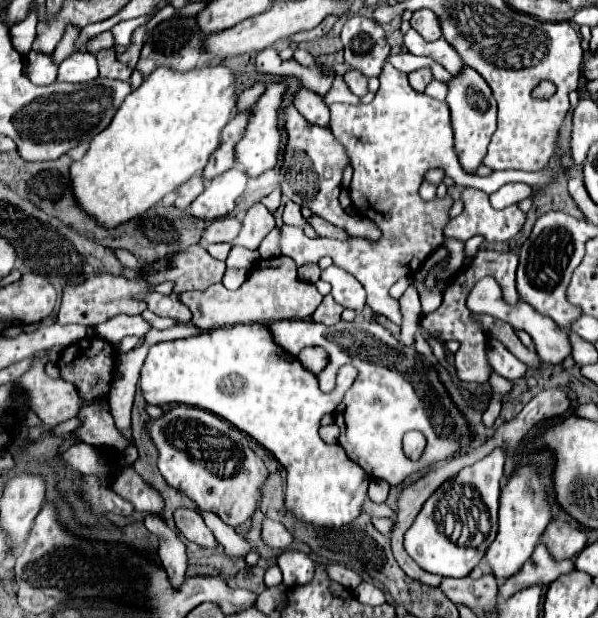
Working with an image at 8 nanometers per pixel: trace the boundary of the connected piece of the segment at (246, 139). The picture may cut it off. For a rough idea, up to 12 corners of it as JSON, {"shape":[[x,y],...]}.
{"shape":[[287,82],[255,104],[237,162],[249,176],[277,164],[279,116]]}

